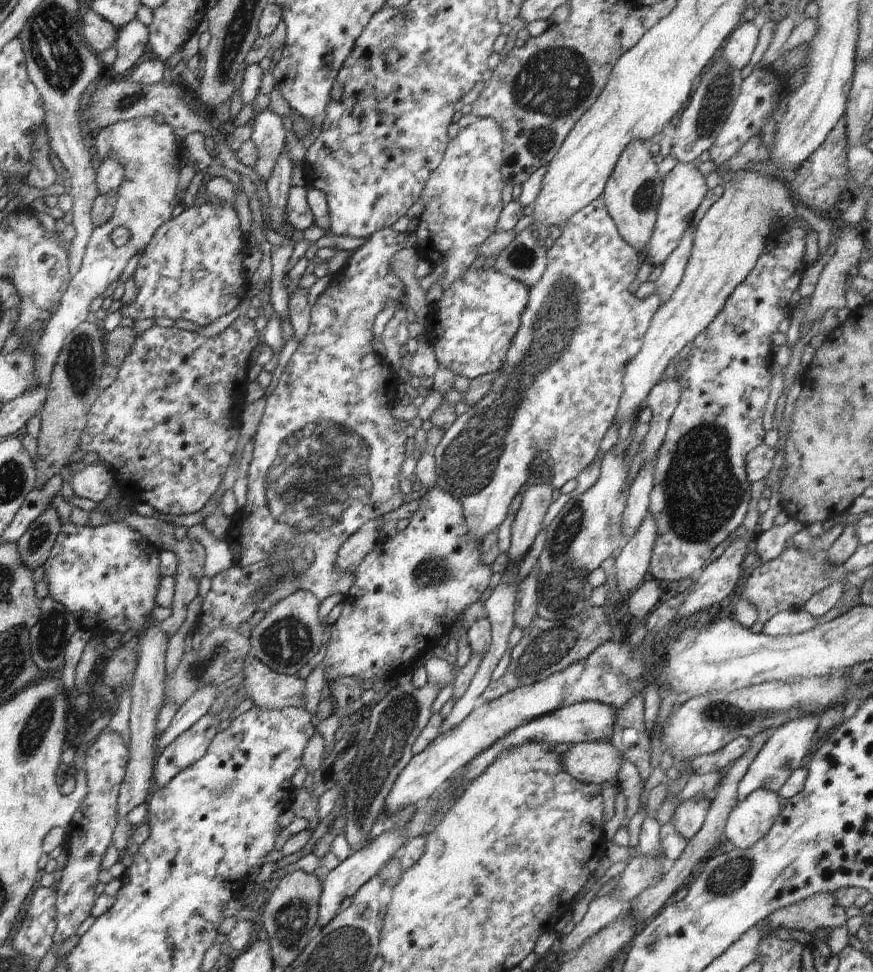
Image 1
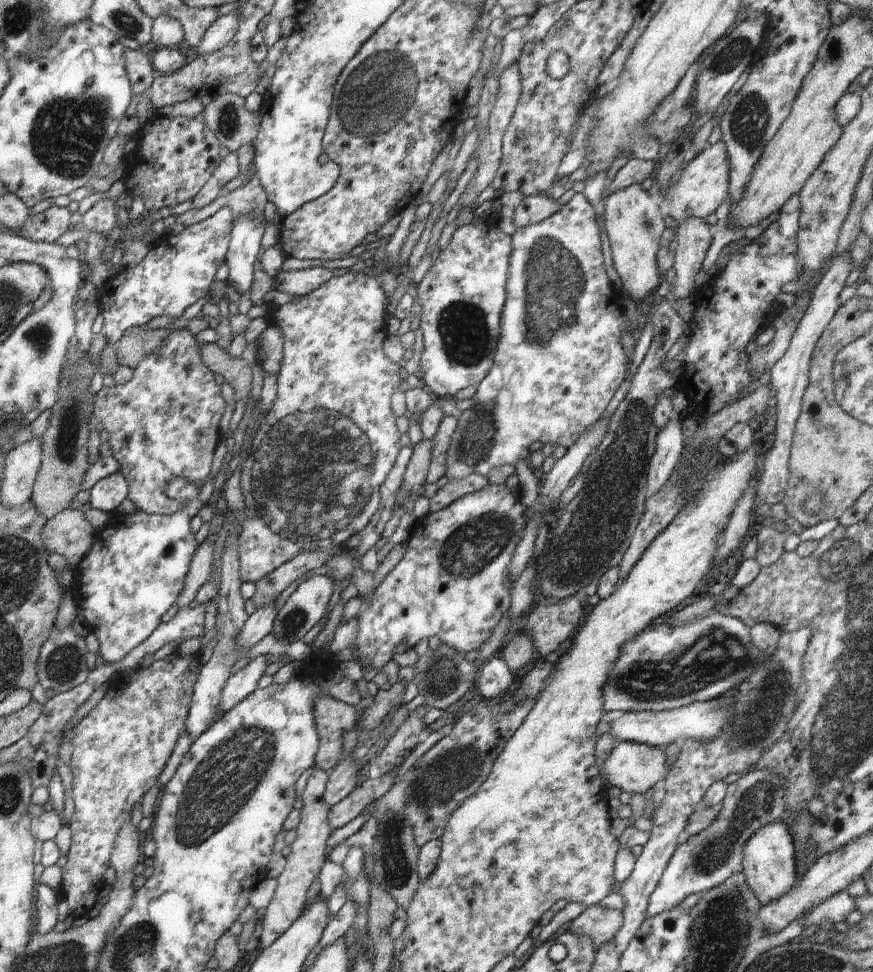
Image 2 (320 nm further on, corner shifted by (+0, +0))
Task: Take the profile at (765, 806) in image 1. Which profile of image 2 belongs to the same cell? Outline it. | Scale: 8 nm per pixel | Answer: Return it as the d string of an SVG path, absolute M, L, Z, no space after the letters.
M782 821L758 828L746 842L742 854L742 873L748 887L761 904L770 904L784 896L796 882L795 847L789 826Z

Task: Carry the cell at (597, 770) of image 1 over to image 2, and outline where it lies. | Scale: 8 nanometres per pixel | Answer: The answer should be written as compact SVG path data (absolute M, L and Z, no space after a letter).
M624 741L612 749L612 752L604 761L599 775L605 776L605 784L618 787L623 792L634 795L636 793L646 793L657 782L665 778L668 772L668 758L666 758L663 749Z

